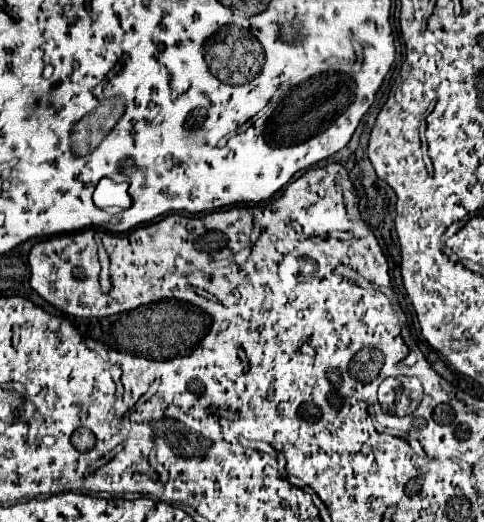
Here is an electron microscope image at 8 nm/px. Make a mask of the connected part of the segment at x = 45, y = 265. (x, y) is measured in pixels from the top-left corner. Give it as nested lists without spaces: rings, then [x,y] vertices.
[[[83,230],[73,234],[61,234],[35,244],[29,252],[31,288],[51,302],[61,312],[75,318],[107,316],[109,298],[99,286],[99,258],[95,244],[95,230]]]

